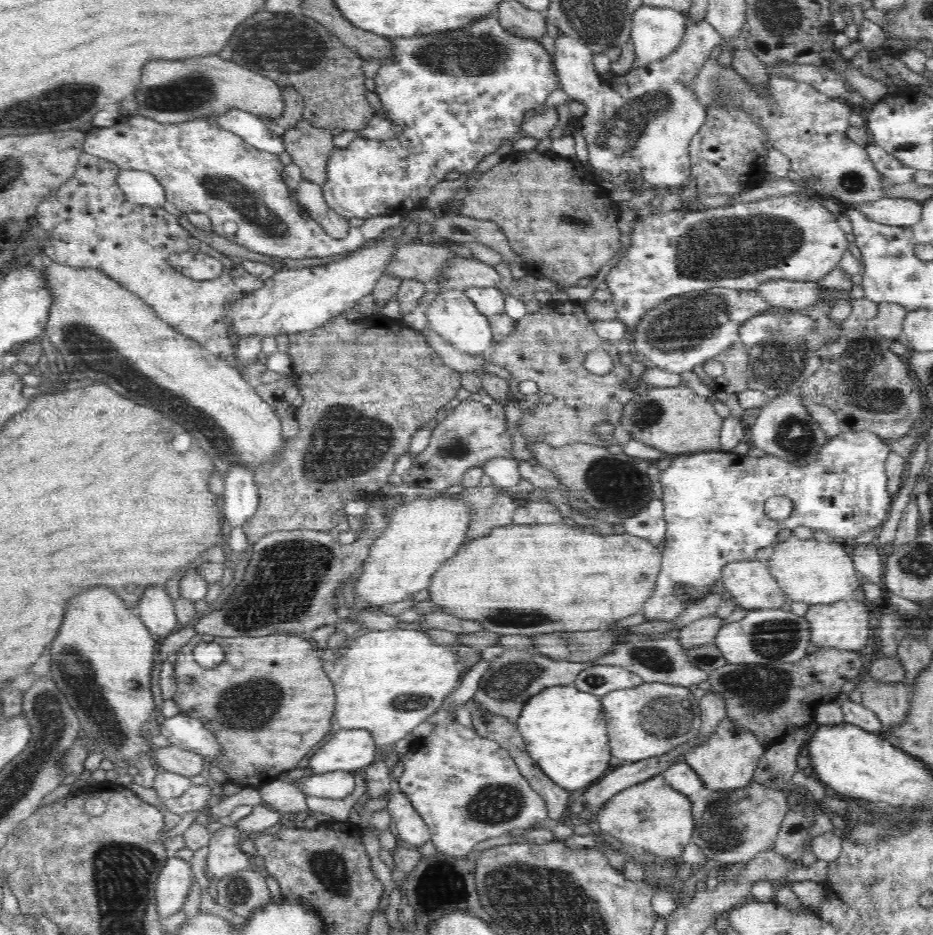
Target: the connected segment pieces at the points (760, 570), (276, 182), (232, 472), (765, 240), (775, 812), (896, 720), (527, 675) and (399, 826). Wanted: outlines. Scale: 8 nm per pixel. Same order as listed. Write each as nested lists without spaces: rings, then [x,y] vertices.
[[[754,558],[754,560],[738,560],[730,562],[722,568],[722,584],[725,590],[732,594],[732,600],[737,606],[746,611],[759,610],[762,608],[780,608],[786,600],[786,595],[781,591],[777,580],[772,576],[767,563]]]
[[[131,113],[112,127],[89,126],[88,132],[85,133],[83,150],[92,156],[113,162],[120,170],[150,172],[164,187],[166,200],[172,202],[178,210],[206,214],[210,217],[214,232],[242,248],[264,256],[292,260],[340,256],[358,249],[367,241],[380,236],[386,228],[398,226],[403,221],[403,216],[400,215],[374,216],[364,219],[361,227],[349,227],[348,234],[342,239],[328,236],[318,221],[306,213],[298,202],[290,199],[288,187],[282,181],[284,165],[278,154],[258,150],[237,134],[222,130],[218,125],[208,123],[204,119],[189,120],[184,124],[161,124],[157,120]]]
[[[229,467],[225,490],[220,498],[220,513],[230,528],[244,528],[244,524],[255,515],[259,498],[254,475],[255,470],[250,467]]]
[[[799,193],[767,197],[754,202],[737,203],[725,207],[720,206],[715,209],[711,207],[707,211],[678,210],[678,212],[660,212],[660,214],[644,216],[642,222],[633,224],[630,242],[624,256],[620,258],[616,266],[605,277],[605,282],[608,284],[608,291],[612,295],[612,303],[616,307],[616,318],[620,319],[629,331],[636,328],[636,324],[638,324],[638,321],[641,320],[648,310],[669,299],[671,296],[678,296],[692,291],[708,290],[710,288],[732,288],[732,290],[756,291],[756,288],[760,284],[764,284],[766,280],[776,279],[816,282],[822,276],[826,276],[826,274],[832,272],[838,262],[840,262],[842,254],[849,247],[846,233],[838,227],[837,218],[820,201],[816,201],[812,197],[807,197],[805,194]]]
[[[752,780],[746,788],[738,790],[716,790],[702,789],[696,795],[689,796],[693,805],[694,831],[691,842],[704,851],[707,860],[716,860],[722,866],[736,862],[747,862],[763,851],[770,851],[777,840],[778,832],[783,819],[788,814],[787,798],[793,790],[778,788],[778,786],[767,786]]]
[[[864,677],[857,680],[857,689],[861,693],[861,704],[873,710],[886,728],[906,722],[912,700],[911,690],[906,683],[877,682]]]
[[[506,649],[498,658],[490,661],[490,670],[482,676],[474,701],[484,708],[487,714],[503,716],[512,724],[517,724],[520,712],[530,697],[536,696],[538,692],[550,686],[574,684],[576,676],[593,665],[588,662],[554,660],[537,651],[530,653],[530,651]]]
[[[395,788],[389,794],[387,809],[391,815],[393,832],[398,841],[410,848],[421,848],[431,840],[431,833],[408,797]]]

